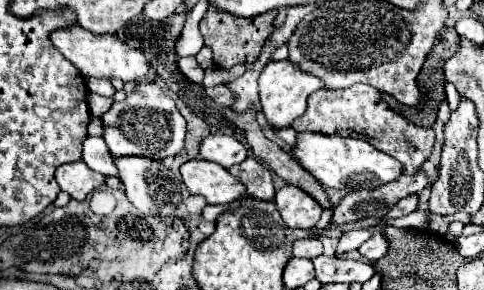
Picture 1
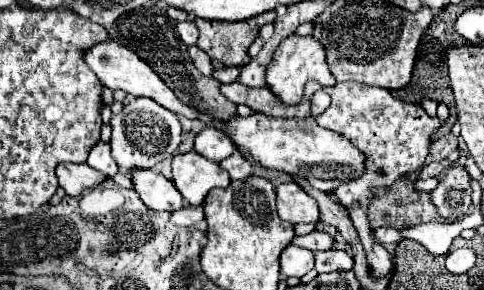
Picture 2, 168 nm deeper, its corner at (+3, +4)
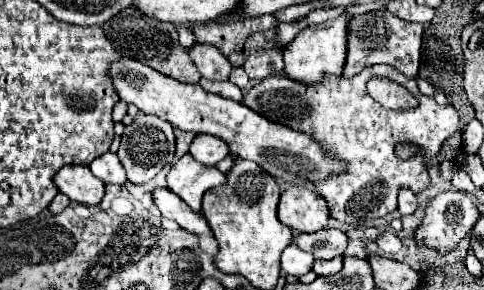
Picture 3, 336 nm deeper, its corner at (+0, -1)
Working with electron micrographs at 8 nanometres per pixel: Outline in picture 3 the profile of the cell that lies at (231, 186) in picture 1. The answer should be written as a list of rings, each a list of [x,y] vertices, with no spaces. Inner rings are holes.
[[[189,153],[183,155],[167,175],[167,187],[193,211],[201,211],[201,199],[209,189],[225,183],[225,173],[221,173],[217,167],[205,167],[197,163]]]

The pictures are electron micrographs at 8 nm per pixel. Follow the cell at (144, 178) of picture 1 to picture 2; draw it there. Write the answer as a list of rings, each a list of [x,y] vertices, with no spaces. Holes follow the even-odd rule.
[[[134,170],[134,188],[142,202],[152,210],[174,212],[184,206],[176,186],[154,170]]]

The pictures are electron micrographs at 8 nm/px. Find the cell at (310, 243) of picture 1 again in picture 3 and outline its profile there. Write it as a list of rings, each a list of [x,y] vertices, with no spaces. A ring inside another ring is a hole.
[[[321,229],[315,233],[301,233],[293,239],[293,245],[313,253],[317,259],[333,259],[343,255],[347,241],[347,235],[339,229]]]

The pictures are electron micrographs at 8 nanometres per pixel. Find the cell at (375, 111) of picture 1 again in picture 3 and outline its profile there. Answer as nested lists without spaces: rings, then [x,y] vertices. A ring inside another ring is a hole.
[[[389,65],[367,67],[353,79],[329,75],[319,85],[301,85],[287,77],[269,77],[251,87],[245,93],[243,103],[269,121],[283,123],[311,135],[321,141],[325,149],[335,151],[347,161],[347,171],[343,175],[315,183],[315,189],[327,201],[331,217],[353,227],[395,211],[401,187],[409,187],[413,193],[425,191],[429,175],[423,155],[437,155],[441,151],[441,143],[451,137],[459,125],[459,115],[451,105],[441,107],[433,99],[423,97],[415,79],[401,75]],[[371,77],[383,77],[403,85],[419,101],[419,105],[413,109],[387,109],[379,105],[365,89],[365,83]],[[397,143],[415,143],[423,149],[423,155],[399,159],[395,153]]]

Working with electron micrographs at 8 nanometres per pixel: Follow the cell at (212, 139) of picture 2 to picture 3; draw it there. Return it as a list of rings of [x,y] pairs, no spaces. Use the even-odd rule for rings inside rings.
[[[197,135],[191,143],[189,153],[203,165],[217,165],[221,159],[229,155],[229,147],[223,139],[211,135]]]

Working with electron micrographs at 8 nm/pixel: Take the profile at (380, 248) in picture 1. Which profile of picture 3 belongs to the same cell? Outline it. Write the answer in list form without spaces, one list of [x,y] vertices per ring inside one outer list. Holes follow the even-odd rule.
[[[391,231],[381,233],[375,241],[377,241],[379,249],[381,249],[383,253],[387,253],[387,255],[393,255],[393,253],[397,253],[397,251],[401,249],[401,241],[399,241],[399,237],[397,237],[395,233],[391,233]]]

